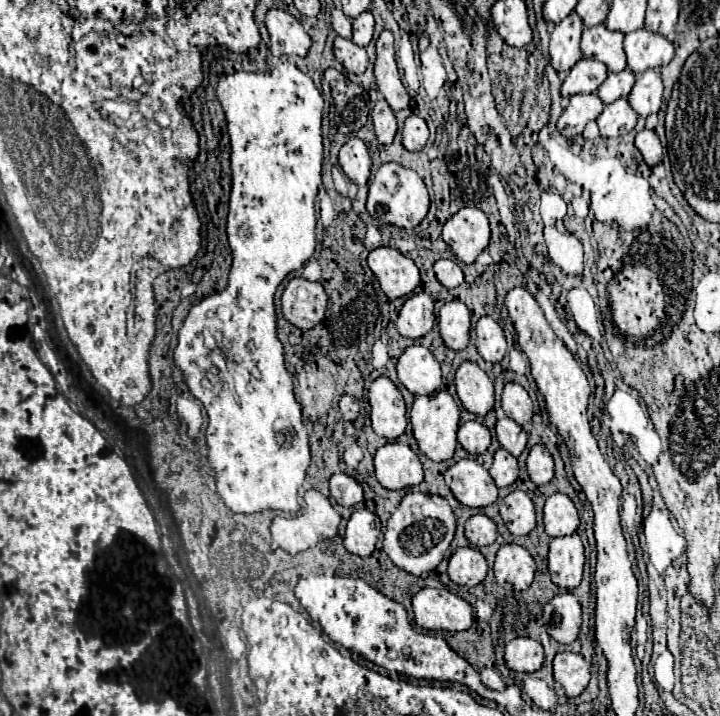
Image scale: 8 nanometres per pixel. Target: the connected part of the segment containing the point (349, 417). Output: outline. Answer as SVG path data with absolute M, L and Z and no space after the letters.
M342 395L340 397L340 413L346 421L354 421L358 417L358 411L360 411L360 405L358 401L352 397L352 395Z

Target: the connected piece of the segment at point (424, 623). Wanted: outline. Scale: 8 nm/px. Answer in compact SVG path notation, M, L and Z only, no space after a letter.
M420 589L412 597L416 625L430 631L466 631L472 625L472 607L446 589Z

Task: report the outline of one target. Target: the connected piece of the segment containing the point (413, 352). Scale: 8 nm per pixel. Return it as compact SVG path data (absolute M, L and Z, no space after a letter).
M410 345L404 349L396 361L396 373L400 383L412 395L430 395L442 383L438 361L430 349L422 345Z

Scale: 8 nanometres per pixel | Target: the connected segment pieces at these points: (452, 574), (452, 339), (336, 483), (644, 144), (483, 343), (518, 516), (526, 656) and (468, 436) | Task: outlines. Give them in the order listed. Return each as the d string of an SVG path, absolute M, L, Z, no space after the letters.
M462 547L456 549L448 563L448 577L456 585L468 585L474 587L484 581L488 571L484 555L474 547Z
M450 301L440 309L440 335L446 347L462 351L470 339L470 311L462 301Z
M336 473L330 477L330 497L342 507L354 507L364 501L360 483L344 473Z
M650 129L640 131L636 135L634 145L642 153L642 157L644 157L644 161L646 161L648 167L654 167L654 165L658 165L662 161L664 151L662 151L662 145L660 145L660 141L658 141L658 137L656 137L654 131L650 131Z
M480 317L476 323L476 349L484 361L496 363L506 355L506 337L492 317Z
M512 491L502 499L500 517L512 535L526 535L536 527L534 503L524 491Z
M516 637L504 647L506 667L518 673L534 673L542 667L544 649L538 641L530 637Z
M466 421L458 427L458 443L472 455L480 455L490 445L490 431L478 421Z

